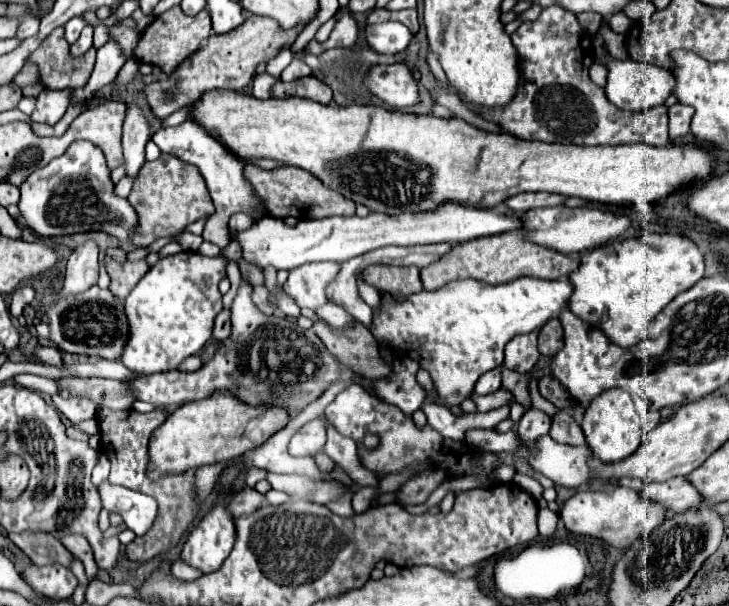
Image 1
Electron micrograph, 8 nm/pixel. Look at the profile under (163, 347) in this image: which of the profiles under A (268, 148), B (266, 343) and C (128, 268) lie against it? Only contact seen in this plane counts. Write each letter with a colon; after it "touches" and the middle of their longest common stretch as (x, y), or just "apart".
A: apart
B: touches (158, 372)
C: touches (135, 284)

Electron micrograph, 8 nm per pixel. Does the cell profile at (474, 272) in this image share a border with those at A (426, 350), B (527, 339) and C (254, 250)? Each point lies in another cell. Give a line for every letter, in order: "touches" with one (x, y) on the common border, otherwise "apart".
A: touches (494, 284)
B: apart
C: touches (487, 234)

